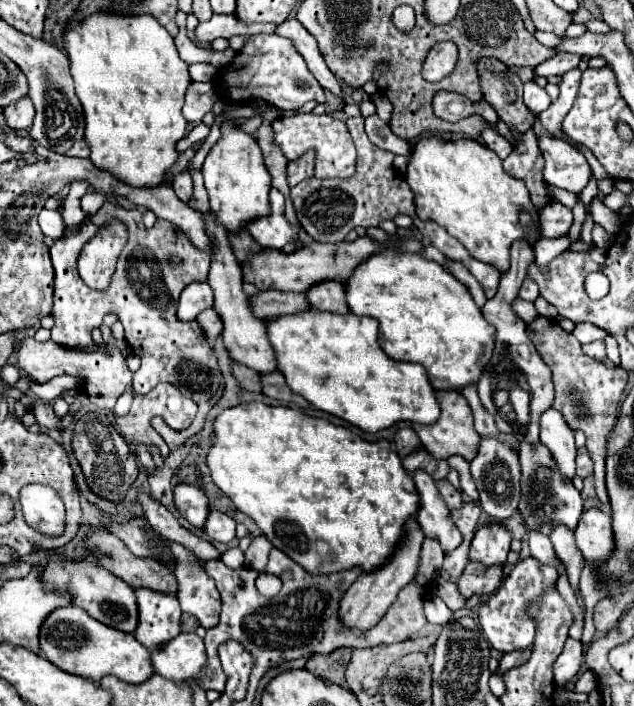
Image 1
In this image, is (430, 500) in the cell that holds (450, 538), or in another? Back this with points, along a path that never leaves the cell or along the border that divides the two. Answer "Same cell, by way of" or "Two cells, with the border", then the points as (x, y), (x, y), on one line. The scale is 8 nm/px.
Same cell, by way of (438, 520)

